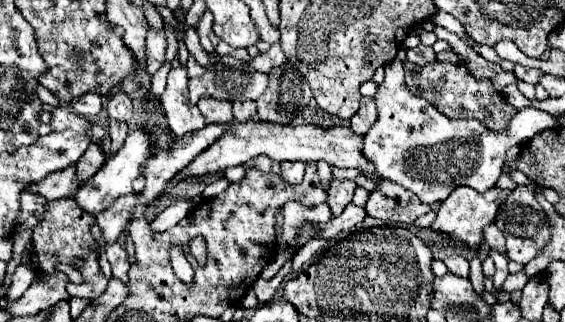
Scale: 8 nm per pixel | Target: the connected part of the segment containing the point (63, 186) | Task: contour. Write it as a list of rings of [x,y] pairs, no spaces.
[[[64,168],[60,172],[52,172],[52,176],[46,176],[44,180],[38,180],[36,184],[28,184],[28,192],[40,192],[46,200],[58,200],[58,198],[70,198],[76,194],[76,168]]]

